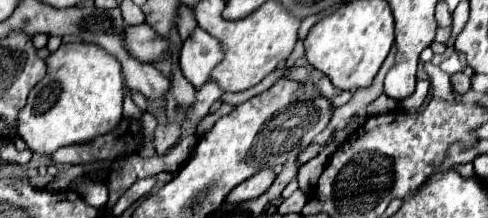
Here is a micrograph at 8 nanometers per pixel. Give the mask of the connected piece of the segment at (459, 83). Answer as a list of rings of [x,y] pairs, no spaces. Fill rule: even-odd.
[[[459,72],[459,74],[451,76],[451,84],[453,84],[453,90],[457,94],[465,94],[471,88],[471,76],[469,76],[469,72]]]

